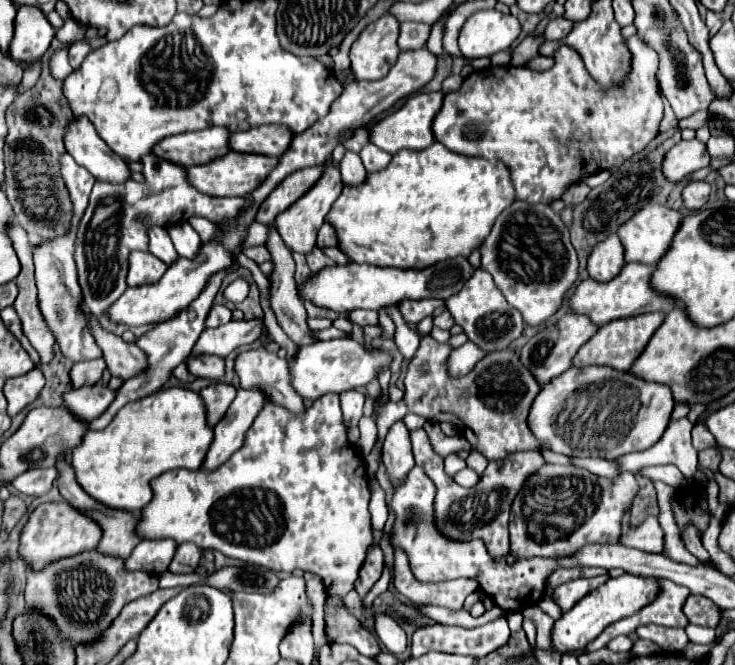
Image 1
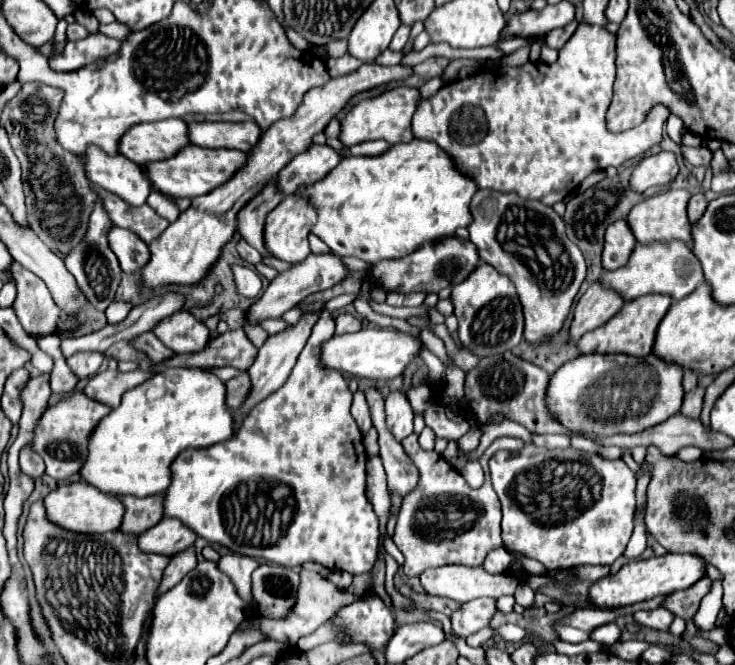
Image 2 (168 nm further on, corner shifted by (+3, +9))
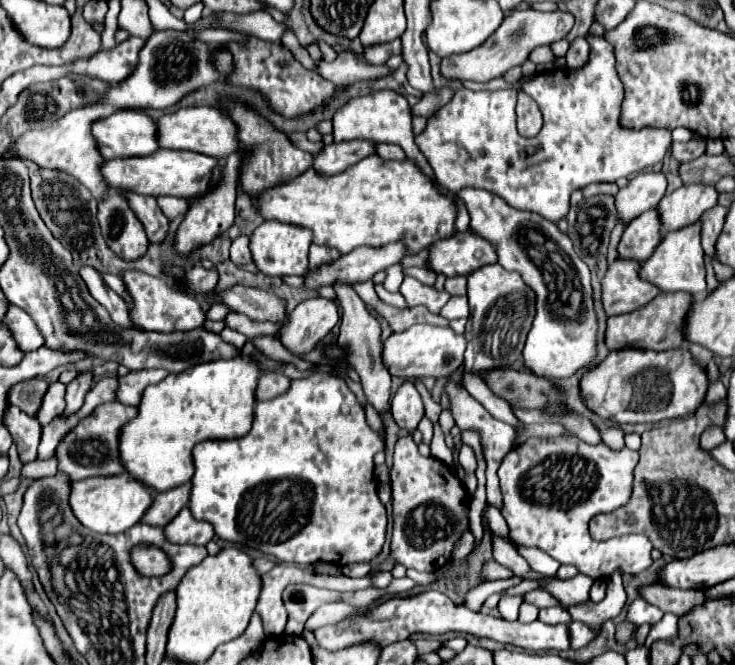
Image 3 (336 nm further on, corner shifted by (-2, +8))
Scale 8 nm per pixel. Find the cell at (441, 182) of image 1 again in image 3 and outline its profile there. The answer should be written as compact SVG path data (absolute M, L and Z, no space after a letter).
M369 156L333 176L309 168L293 180L263 190L253 204L265 220L307 228L313 232L313 244L337 248L341 254L357 246L379 248L397 240L405 240L411 252L419 252L431 242L449 238L457 214L455 204L441 196L411 160L385 162L379 156Z

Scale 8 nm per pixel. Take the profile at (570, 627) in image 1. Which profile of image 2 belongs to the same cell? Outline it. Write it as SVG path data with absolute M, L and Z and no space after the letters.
M674 553L642 561L630 561L618 573L598 579L588 591L588 601L596 607L624 607L658 595L670 595L678 589L688 589L692 583L704 577L704 563L706 561L698 555L674 555Z

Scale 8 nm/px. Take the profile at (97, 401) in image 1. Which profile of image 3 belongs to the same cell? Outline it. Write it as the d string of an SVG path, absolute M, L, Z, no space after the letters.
M137 370L129 372L119 380L119 390L117 390L117 400L129 406L139 406L141 394L147 386L161 382L169 372L165 370Z

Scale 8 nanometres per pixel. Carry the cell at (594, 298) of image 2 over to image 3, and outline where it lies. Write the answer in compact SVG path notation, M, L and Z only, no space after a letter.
M615 260L603 278L603 306L607 316L627 314L649 304L661 290L639 276L637 260Z

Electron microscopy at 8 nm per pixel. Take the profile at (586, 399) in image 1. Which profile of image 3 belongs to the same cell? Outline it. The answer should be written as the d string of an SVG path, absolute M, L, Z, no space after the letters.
M683 346L669 352L611 350L609 356L583 374L583 402L601 418L615 424L653 424L693 414L705 400L709 388L707 370Z

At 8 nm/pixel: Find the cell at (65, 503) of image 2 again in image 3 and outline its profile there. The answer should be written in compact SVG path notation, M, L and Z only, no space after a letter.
M127 472L107 478L105 476L85 478L73 482L73 490L71 490L71 508L77 520L85 528L101 534L119 534L129 530L133 524L137 524L143 518L143 514L149 510L151 504L153 504L153 492L149 490L149 486L129 476Z

